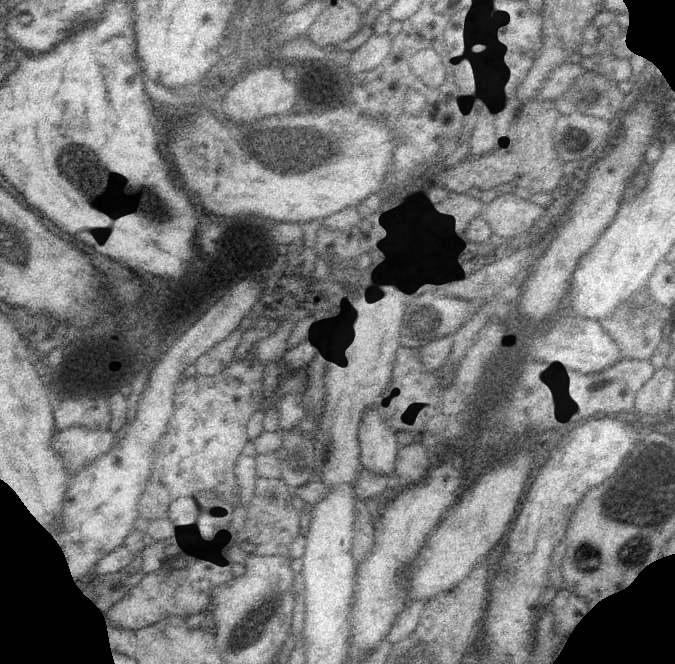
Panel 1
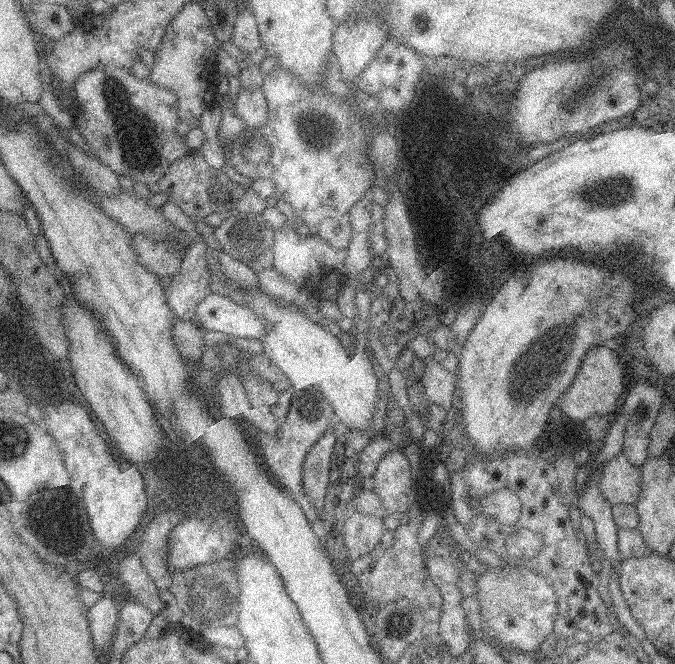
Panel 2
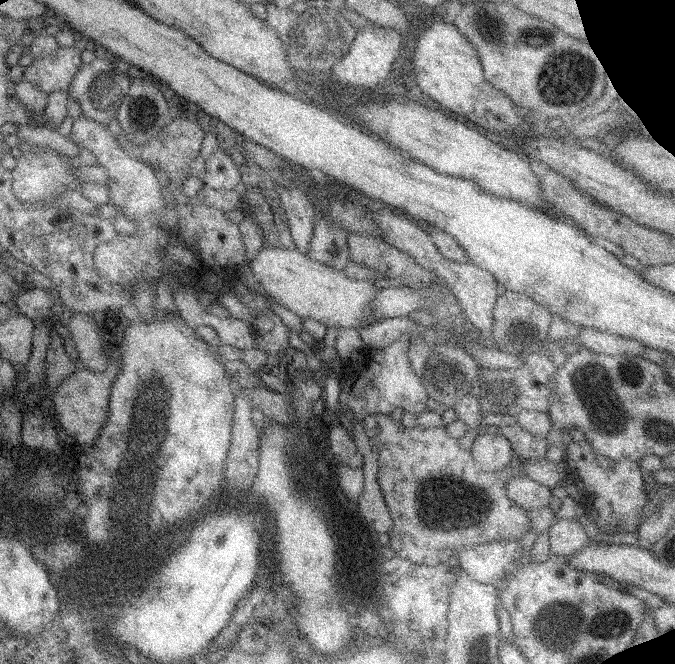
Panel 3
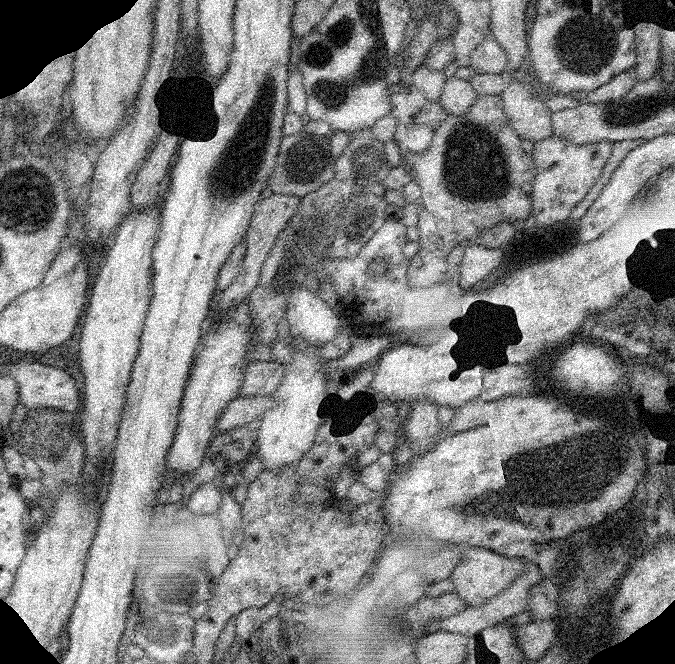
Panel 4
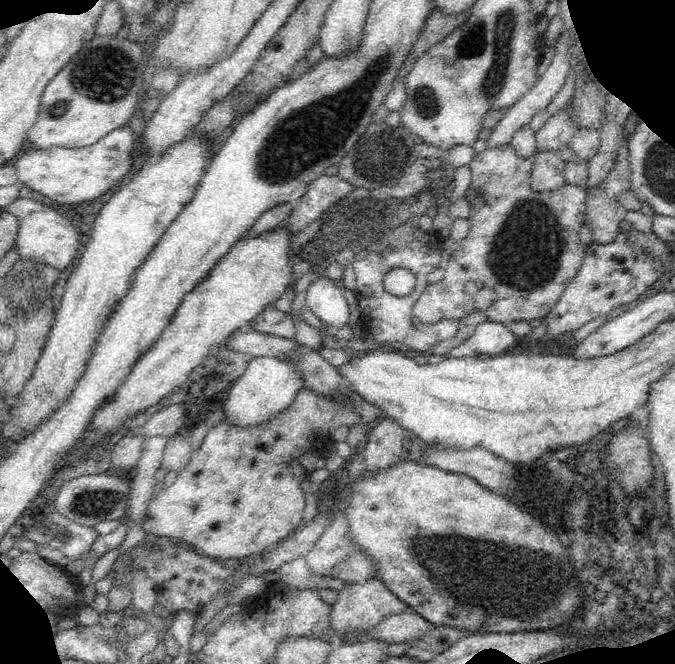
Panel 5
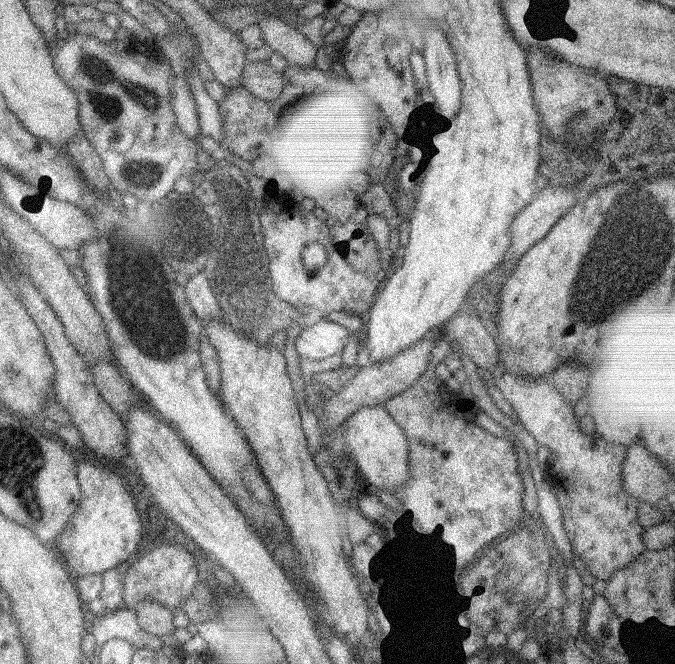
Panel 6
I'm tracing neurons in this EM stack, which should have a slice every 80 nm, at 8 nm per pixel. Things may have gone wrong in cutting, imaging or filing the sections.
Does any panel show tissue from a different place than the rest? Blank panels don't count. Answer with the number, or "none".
none

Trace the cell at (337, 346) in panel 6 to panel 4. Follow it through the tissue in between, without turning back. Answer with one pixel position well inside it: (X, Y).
(306, 315)

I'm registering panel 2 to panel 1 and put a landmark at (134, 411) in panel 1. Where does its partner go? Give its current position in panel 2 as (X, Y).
(364, 120)

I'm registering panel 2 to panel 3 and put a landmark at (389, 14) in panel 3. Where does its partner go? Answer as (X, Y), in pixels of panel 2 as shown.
(138, 583)

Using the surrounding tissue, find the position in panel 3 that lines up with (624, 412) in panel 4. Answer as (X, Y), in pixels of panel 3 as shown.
(165, 591)

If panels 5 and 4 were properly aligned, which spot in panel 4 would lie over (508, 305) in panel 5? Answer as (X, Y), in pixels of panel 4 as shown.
(486, 222)

